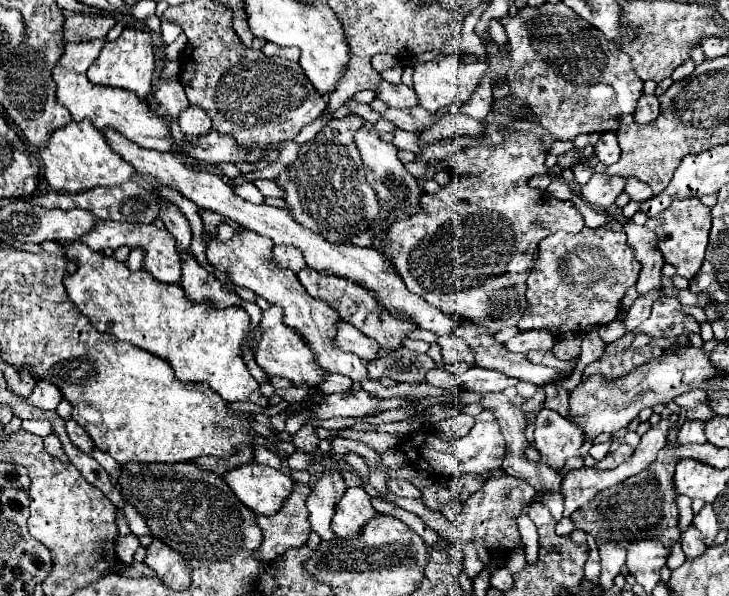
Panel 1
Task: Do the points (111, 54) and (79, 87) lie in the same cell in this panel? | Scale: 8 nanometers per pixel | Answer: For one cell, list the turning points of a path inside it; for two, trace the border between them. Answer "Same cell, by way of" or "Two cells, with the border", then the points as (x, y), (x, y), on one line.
Two cells, with the border (107, 42), (102, 51), (100, 51), (96, 61), (88, 69), (88, 81), (93, 83), (93, 86), (120, 88), (121, 90), (132, 92), (142, 102)

